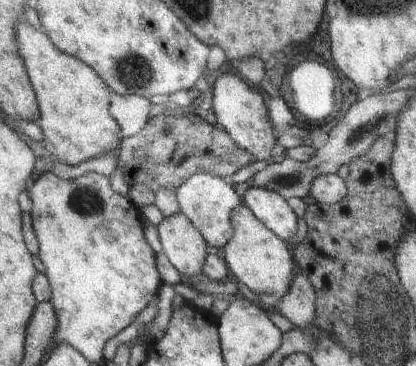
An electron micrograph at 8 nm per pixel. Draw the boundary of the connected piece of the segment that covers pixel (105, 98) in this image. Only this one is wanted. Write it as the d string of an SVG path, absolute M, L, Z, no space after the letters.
M26 19L20 23L19 41L26 55L26 67L30 67L30 77L34 79L33 86L38 87L39 103L42 103L41 129L48 135L47 143L56 143L50 147L54 151L58 149L55 159L77 166L122 147L122 126L110 109L112 91L100 74L82 59L58 49L53 39Z

